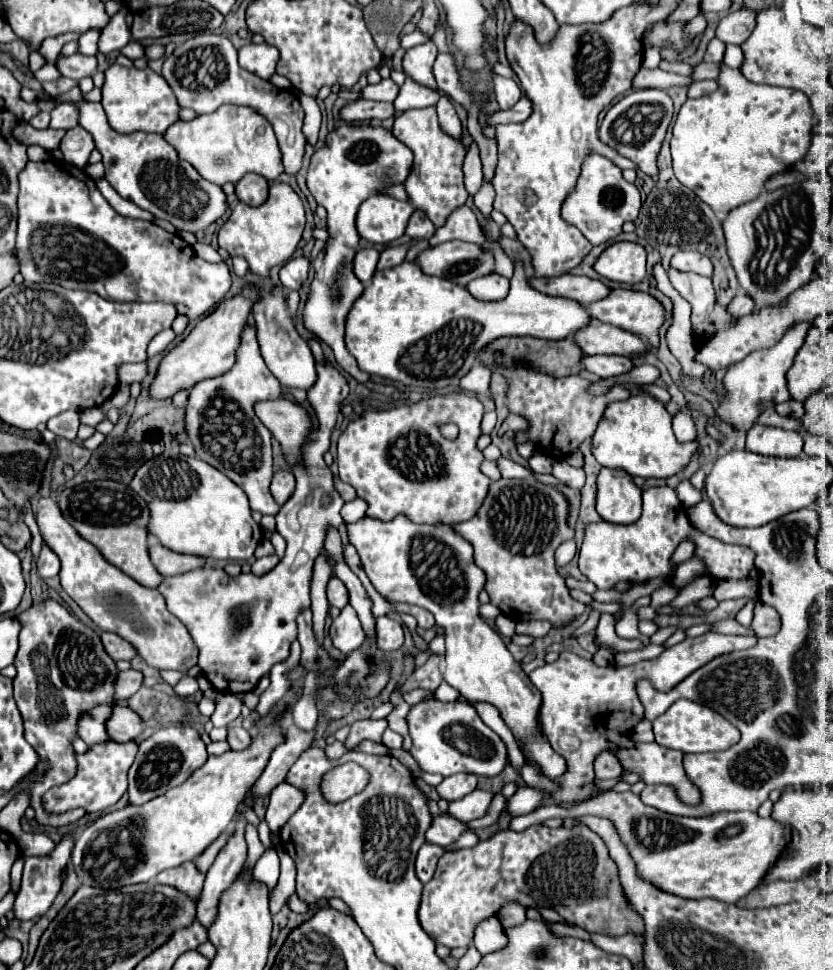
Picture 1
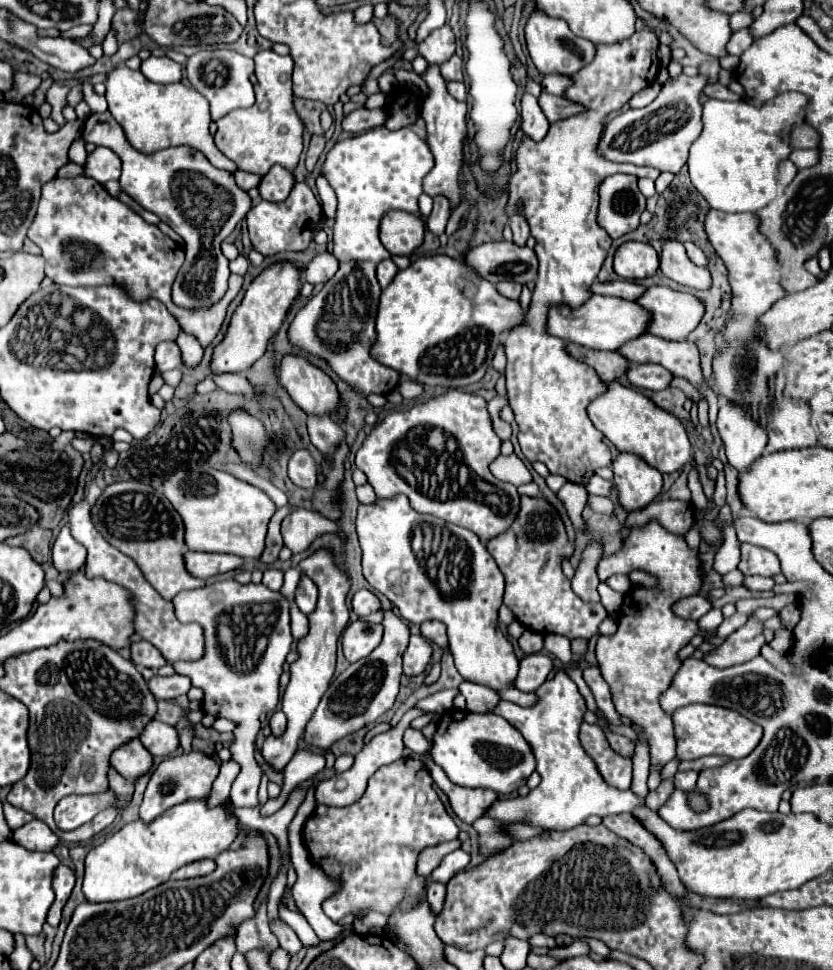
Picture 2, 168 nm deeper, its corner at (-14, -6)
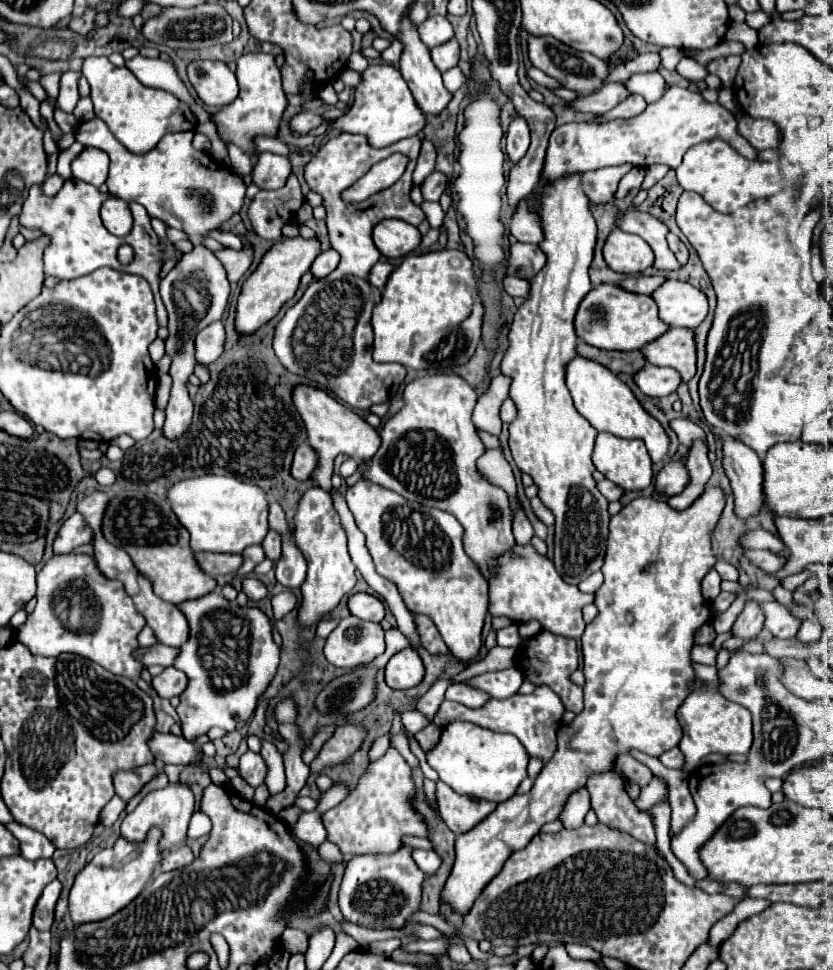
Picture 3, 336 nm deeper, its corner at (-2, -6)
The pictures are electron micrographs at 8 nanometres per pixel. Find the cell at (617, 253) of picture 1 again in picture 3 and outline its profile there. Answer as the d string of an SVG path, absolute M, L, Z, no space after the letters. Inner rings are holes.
M619 227L609 233L603 255L607 265L619 273L643 273L655 261L651 247L641 237L625 233Z

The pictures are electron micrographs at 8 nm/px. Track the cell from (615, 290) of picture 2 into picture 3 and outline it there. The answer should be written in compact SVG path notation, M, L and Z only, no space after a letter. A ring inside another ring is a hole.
M633 275L633 277L625 279L625 281L621 281L619 285L623 289L627 289L627 291L633 291L633 293L649 293L651 295L665 281L667 281L667 277L663 277L663 275L651 275L651 277L647 277L647 275Z

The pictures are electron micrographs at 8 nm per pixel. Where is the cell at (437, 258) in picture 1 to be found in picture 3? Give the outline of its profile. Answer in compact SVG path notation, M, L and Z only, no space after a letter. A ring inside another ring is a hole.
M515 243L509 249L507 257L507 275L515 275L521 279L533 279L537 271L545 265L547 255L539 251L539 245L525 245L525 243Z

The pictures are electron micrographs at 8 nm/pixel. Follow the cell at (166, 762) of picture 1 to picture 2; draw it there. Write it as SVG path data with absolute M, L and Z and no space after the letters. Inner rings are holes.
M191 749L189 753L179 753L163 759L149 777L145 797L141 803L141 819L149 823L173 805L179 805L191 797L205 797L211 791L211 785L217 775L219 775L219 763L213 755L207 755L205 751Z

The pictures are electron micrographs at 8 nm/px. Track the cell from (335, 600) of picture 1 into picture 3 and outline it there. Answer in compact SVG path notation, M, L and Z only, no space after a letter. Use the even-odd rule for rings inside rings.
M357 593L349 597L349 609L351 615L363 619L363 621L381 621L385 617L385 605L381 599L369 593Z

